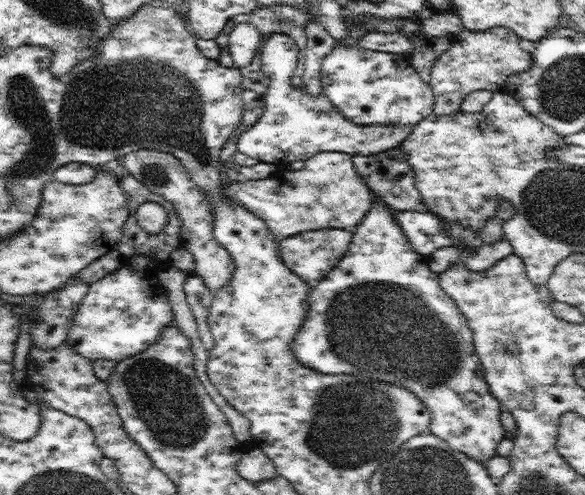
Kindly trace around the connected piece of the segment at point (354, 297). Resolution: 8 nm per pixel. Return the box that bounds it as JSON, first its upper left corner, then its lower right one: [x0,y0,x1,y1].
[295,194,505,466]

